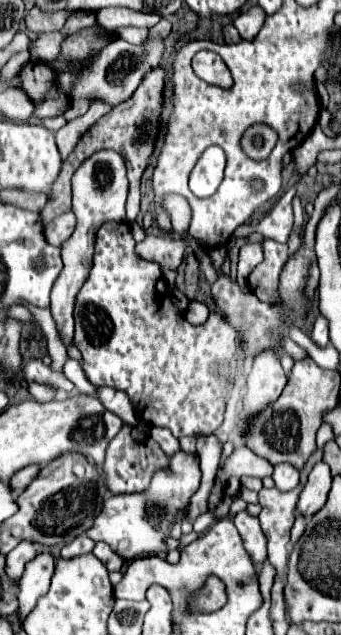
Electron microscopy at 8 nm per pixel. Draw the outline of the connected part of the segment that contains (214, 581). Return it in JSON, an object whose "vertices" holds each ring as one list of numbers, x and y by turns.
{"vertices":[[209,577,205,587,195,595,195,599,191,601,193,609,197,607,197,611,203,613,211,613,211,611,219,611,223,605,227,603,227,593,225,593,225,585,217,579,217,577]]}

